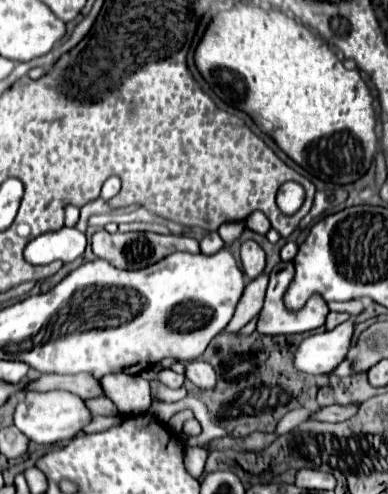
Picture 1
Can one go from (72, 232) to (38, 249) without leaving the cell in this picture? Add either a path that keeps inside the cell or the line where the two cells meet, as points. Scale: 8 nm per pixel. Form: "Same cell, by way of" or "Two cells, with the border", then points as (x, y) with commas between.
Same cell, by way of (55, 245)

